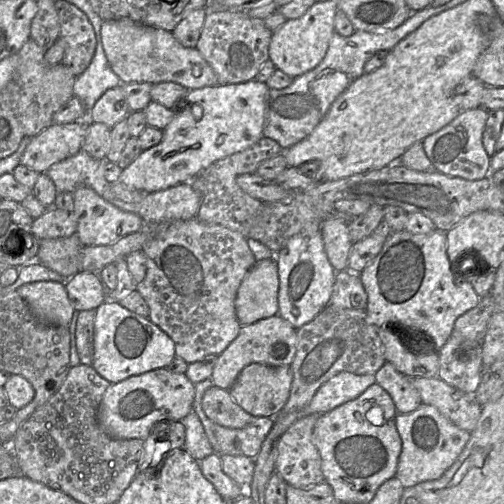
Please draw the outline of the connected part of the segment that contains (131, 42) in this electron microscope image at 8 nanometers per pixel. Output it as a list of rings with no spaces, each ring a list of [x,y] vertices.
[[[120,18],[102,20],[101,37],[108,62],[122,83],[175,82],[189,90],[219,84],[215,71],[201,53],[180,44],[170,31]]]

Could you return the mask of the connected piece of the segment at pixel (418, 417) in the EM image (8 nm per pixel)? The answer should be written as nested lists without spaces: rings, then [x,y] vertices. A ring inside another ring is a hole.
[[[423,403],[411,413],[398,413],[396,427],[402,440],[402,451],[395,478],[404,488],[439,479],[457,460],[470,440],[469,432],[451,423],[436,407]]]

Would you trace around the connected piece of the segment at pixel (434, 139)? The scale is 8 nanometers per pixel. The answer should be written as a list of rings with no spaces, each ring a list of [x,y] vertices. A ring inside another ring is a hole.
[[[482,107],[462,111],[452,122],[427,136],[423,148],[433,167],[438,172],[467,180],[480,180],[490,175],[491,157],[483,145],[483,135],[488,120],[488,111]]]

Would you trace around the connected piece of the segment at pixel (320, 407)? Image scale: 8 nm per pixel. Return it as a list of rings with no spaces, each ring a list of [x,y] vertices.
[[[340,372],[320,386],[308,406],[296,410],[300,412],[300,418],[294,422],[311,414],[327,413],[357,398],[373,384],[376,384],[374,374]]]

